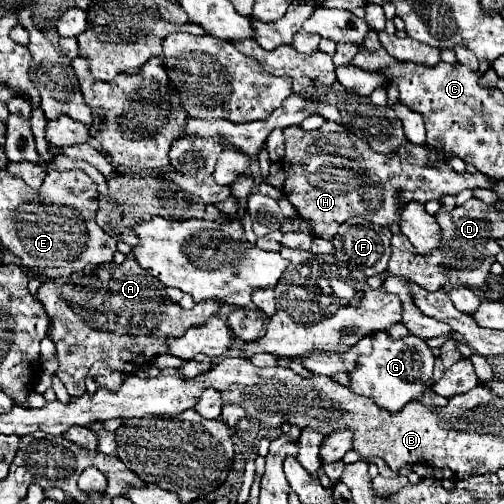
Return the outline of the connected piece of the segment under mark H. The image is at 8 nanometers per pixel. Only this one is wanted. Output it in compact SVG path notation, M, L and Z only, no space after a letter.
M325 122L317 130L303 130L301 126L289 126L289 128L283 128L283 134L285 134L283 194L295 206L297 214L305 222L313 224L315 234L325 240L331 240L337 234L339 224L353 216L361 216L367 222L377 224L377 226L391 226L391 224L399 222L401 206L405 206L407 202L425 204L429 200L439 200L443 196L455 196L465 188L491 188L489 178L479 172L459 174L445 162L428 166L427 160L430 151L422 145L407 143L405 147L401 146L397 150L397 154L385 156L373 151L365 140L355 136L347 129L342 129L339 124L333 124L333 122Z

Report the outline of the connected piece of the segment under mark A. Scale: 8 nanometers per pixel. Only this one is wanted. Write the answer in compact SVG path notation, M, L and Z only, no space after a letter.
M127 258L123 264L111 262L103 266L87 266L87 270L75 272L67 278L47 280L41 284L37 296L47 314L53 318L51 338L59 356L57 376L71 396L81 396L85 392L85 376L95 362L103 362L123 374L135 374L143 364L167 352L163 350L163 338L179 336L187 328L207 322L207 318L211 318L221 306L221 302L199 302L191 310L181 308L177 302L171 302L169 296L165 296L165 286L149 270L141 268L135 258Z

